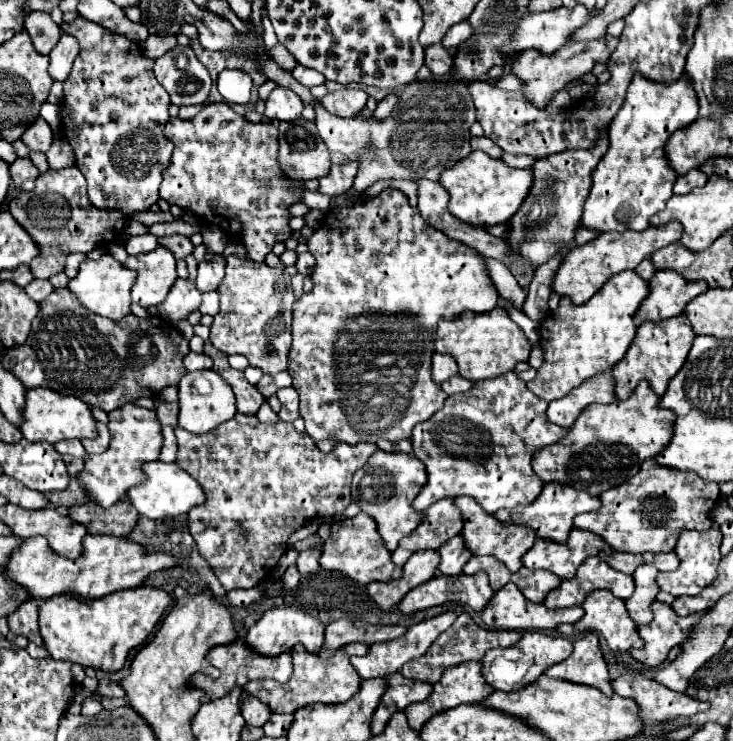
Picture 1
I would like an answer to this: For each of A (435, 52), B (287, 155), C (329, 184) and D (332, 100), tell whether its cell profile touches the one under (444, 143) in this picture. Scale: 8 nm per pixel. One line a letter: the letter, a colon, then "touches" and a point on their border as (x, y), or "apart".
A: touches (439, 76)
B: touches (320, 138)
C: touches (357, 169)
D: touches (334, 114)

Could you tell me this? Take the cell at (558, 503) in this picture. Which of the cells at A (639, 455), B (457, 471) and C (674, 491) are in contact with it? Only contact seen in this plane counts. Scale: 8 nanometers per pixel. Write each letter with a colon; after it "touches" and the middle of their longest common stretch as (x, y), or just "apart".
A: touches (572, 487)
B: touches (531, 501)
C: touches (587, 511)

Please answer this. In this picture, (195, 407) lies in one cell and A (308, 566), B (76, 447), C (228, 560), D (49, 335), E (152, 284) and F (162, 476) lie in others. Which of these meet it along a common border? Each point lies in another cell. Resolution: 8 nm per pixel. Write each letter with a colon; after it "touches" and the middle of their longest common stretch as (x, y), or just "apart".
A: apart
B: apart
C: touches (203, 433)
D: touches (180, 378)
E: apart
F: apart

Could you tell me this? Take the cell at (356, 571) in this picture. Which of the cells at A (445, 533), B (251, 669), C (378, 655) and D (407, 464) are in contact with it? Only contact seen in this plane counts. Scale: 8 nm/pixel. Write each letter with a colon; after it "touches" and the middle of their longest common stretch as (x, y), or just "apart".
A: touches (393, 563)
B: apart
C: apart
D: touches (377, 531)

